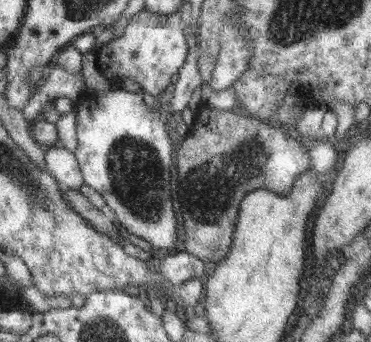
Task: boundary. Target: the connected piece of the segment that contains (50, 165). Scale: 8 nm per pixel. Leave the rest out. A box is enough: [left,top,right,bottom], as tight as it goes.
[45,147,83,190]

